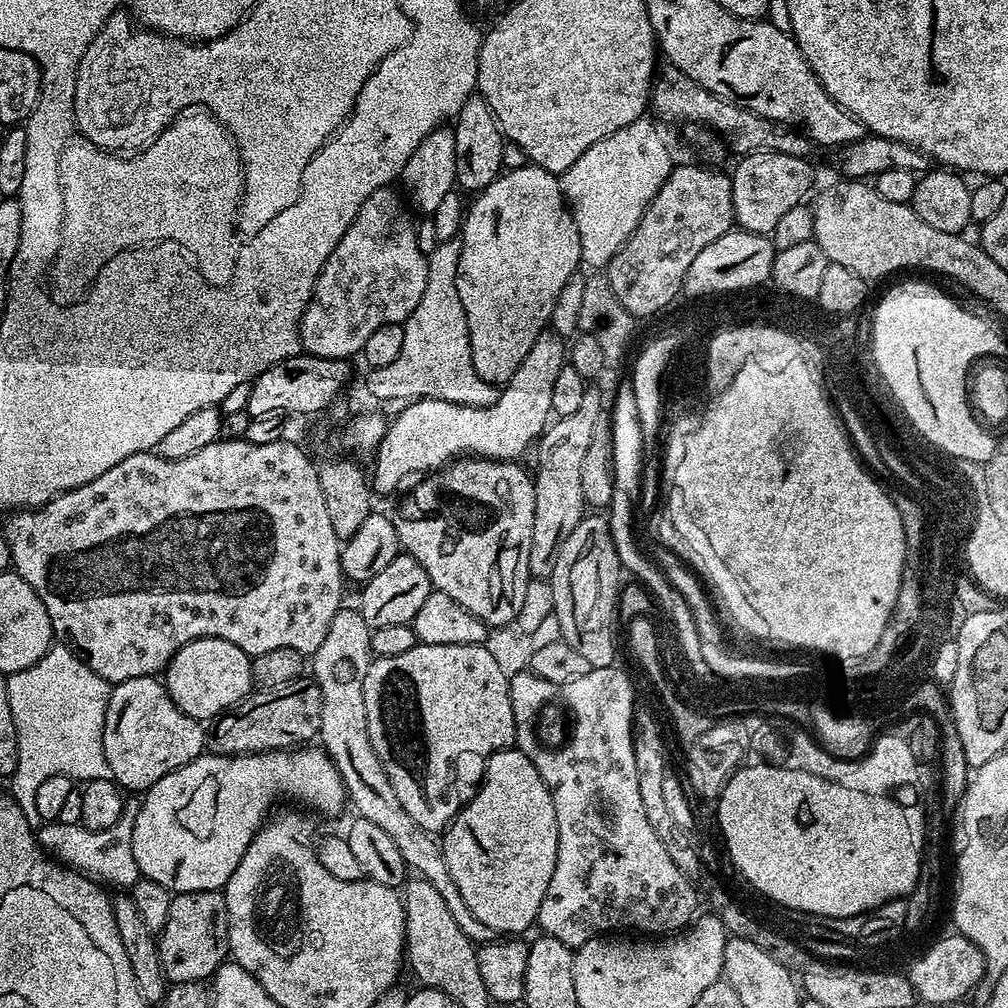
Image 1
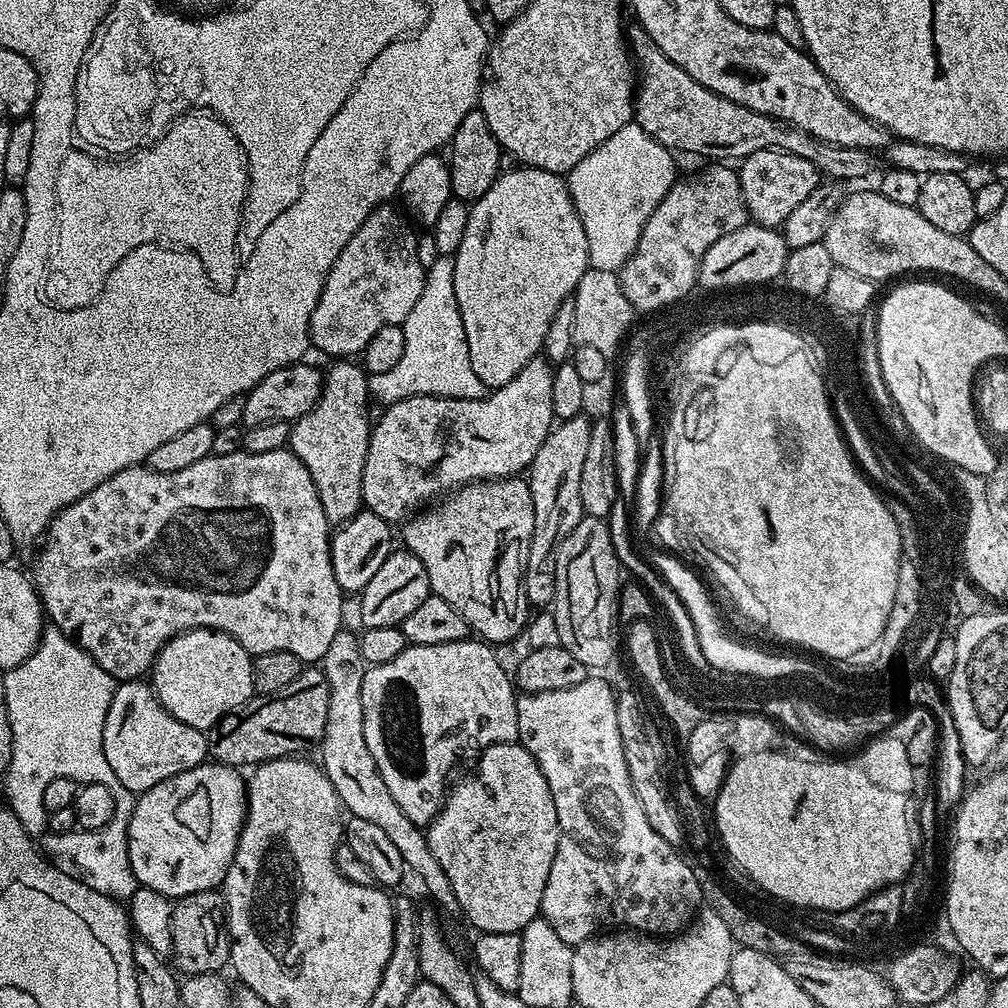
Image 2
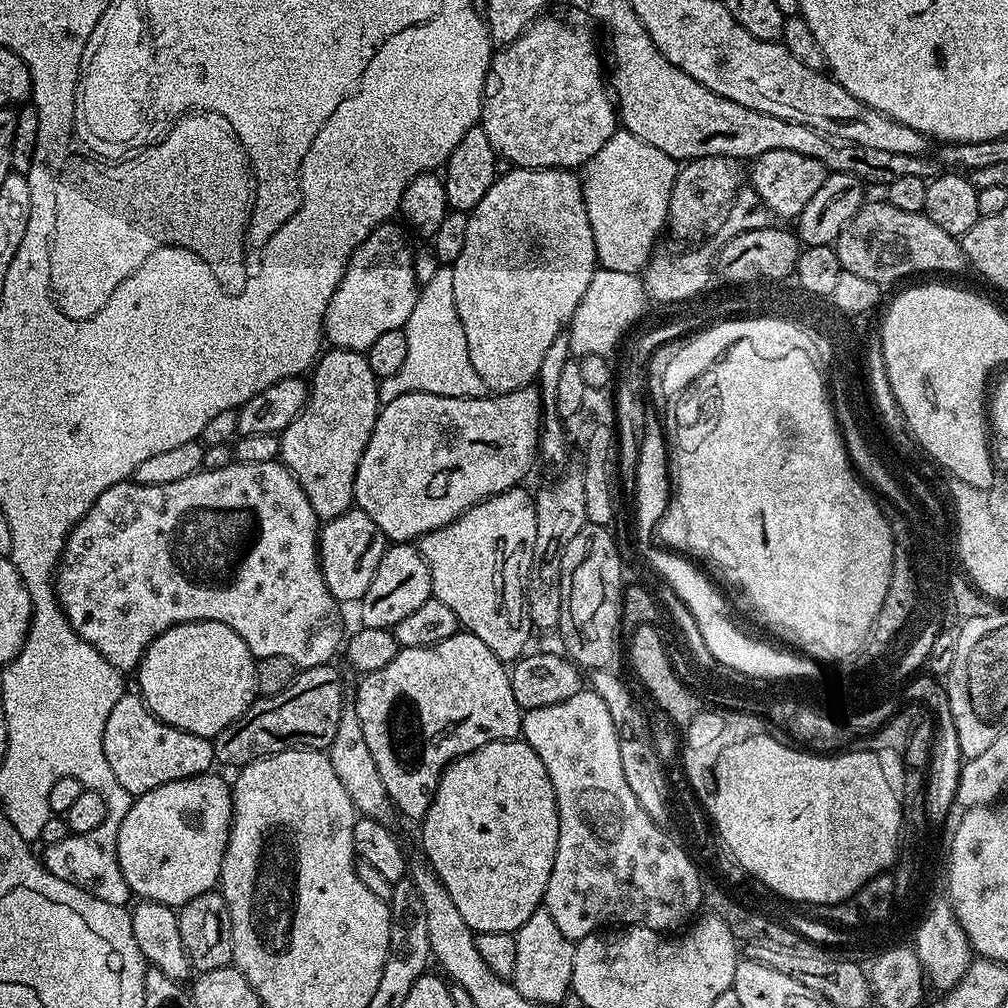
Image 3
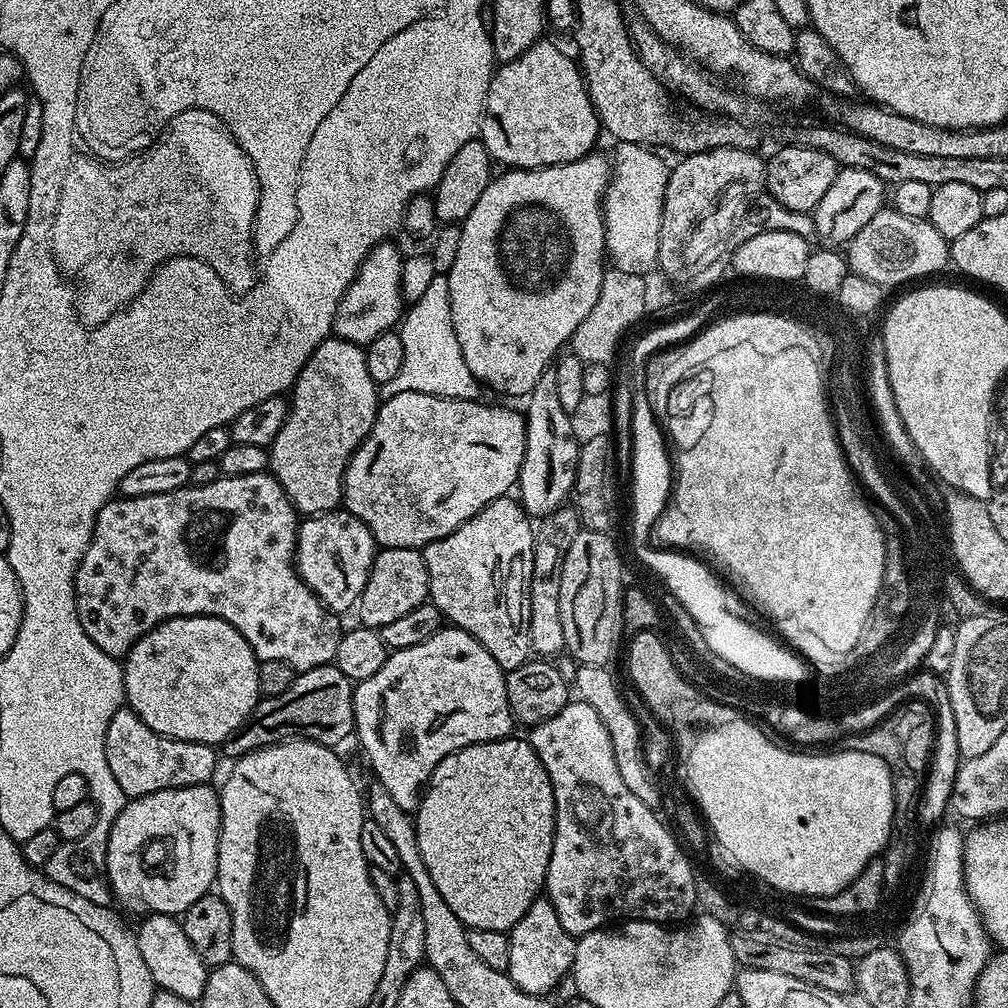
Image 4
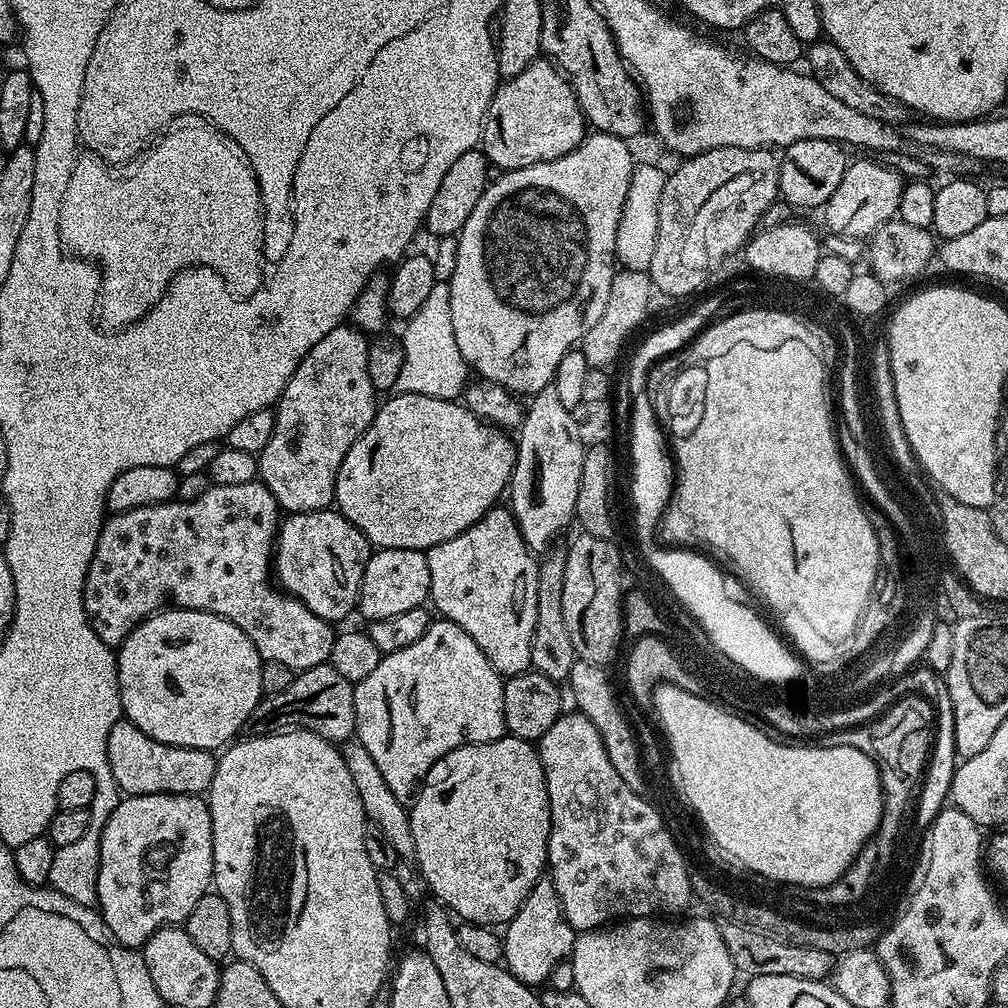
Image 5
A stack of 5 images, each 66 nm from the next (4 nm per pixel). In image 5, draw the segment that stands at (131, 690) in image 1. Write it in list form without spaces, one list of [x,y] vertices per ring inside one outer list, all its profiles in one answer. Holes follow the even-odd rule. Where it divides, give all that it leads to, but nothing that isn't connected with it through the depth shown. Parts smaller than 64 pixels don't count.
[[[120,719],[110,730],[108,739],[108,761],[110,770],[114,774],[114,782],[120,787],[121,793],[128,796],[145,796],[146,794],[187,794],[198,796],[207,793],[214,782],[217,757],[209,750],[197,748],[183,748],[182,746],[166,746],[162,742],[154,742],[138,726],[134,726],[126,719]]]

